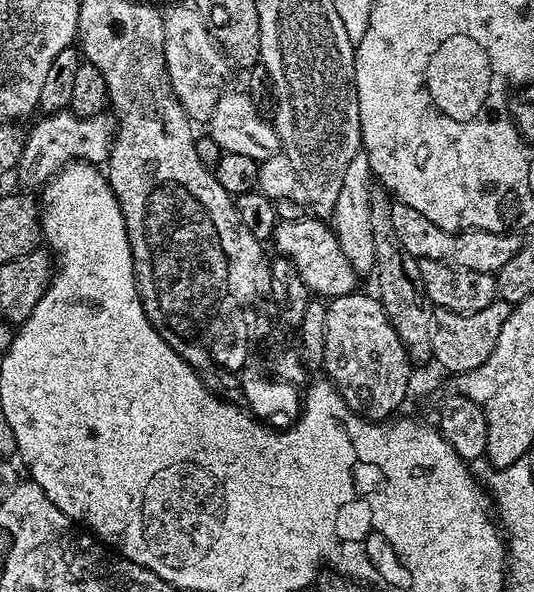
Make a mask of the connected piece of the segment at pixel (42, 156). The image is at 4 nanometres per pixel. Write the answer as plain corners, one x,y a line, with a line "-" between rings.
71,109
59,110
56,114
45,114
39,120
33,130
27,131
24,147
22,148
22,156
20,157
20,165
18,167
18,175
28,186
41,187
47,183
48,179
54,177
56,173
69,166
71,162
91,162
93,164
107,163
108,154
112,150
112,140
114,137
114,126
111,121
107,122
107,117
99,116
96,118
79,118
73,114

